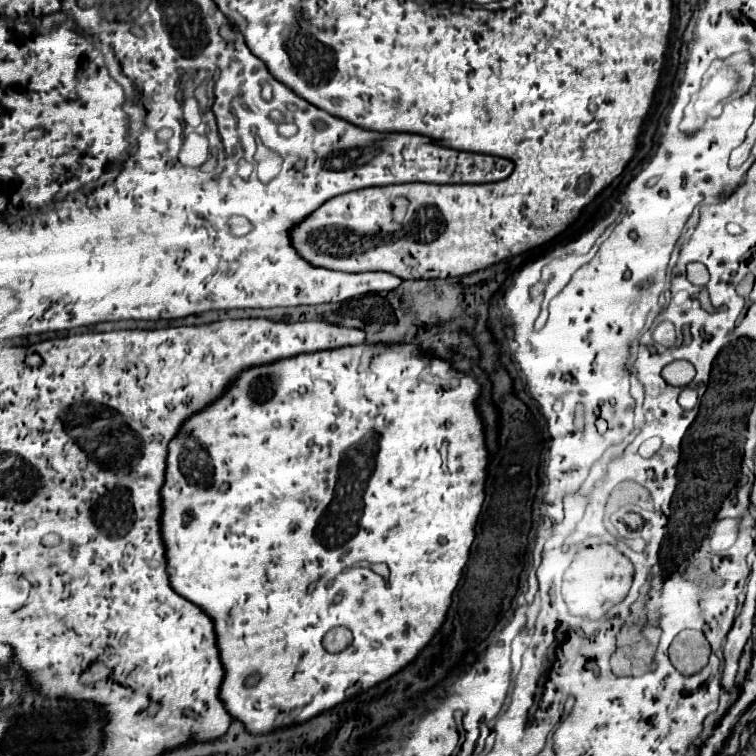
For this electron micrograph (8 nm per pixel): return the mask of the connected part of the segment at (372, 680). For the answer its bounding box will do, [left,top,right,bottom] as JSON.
[161,343,487,733]

